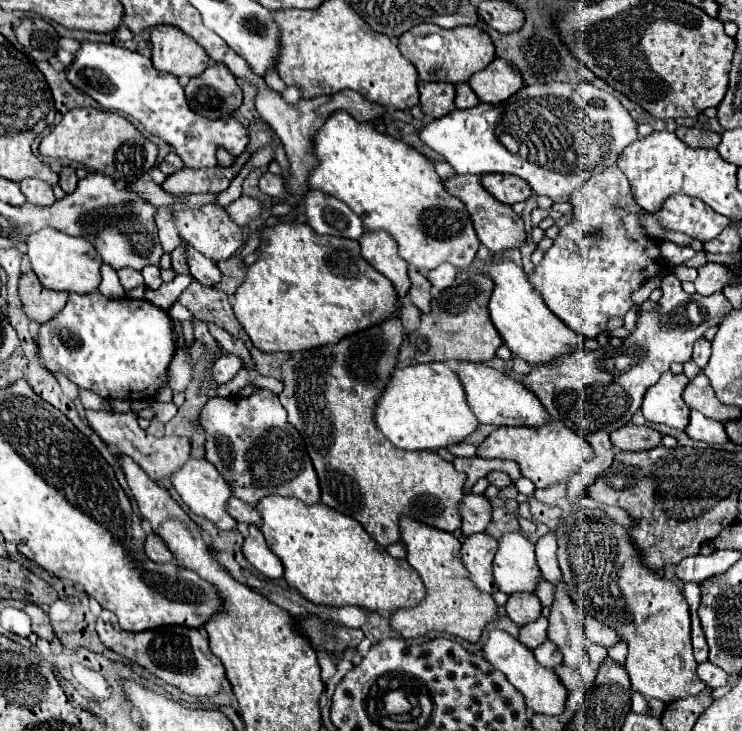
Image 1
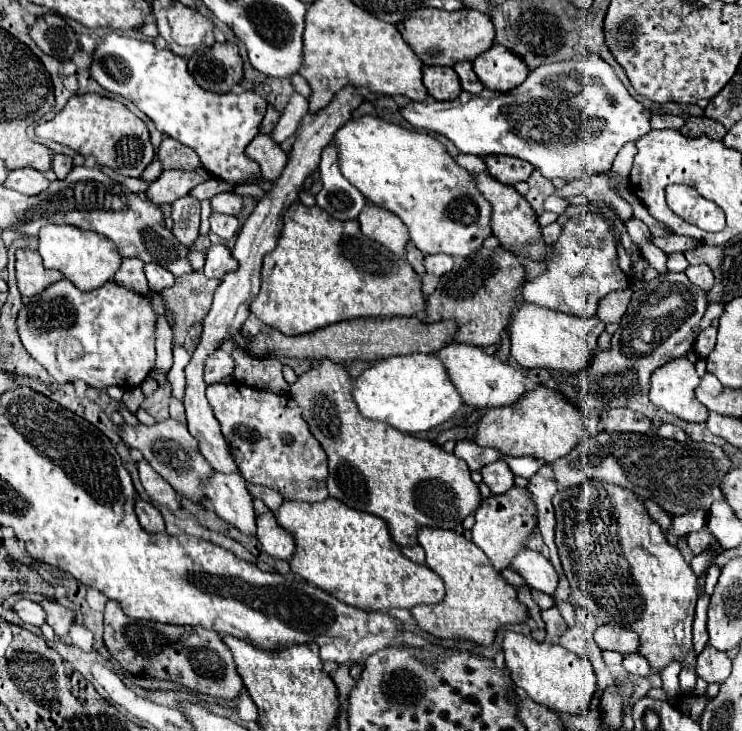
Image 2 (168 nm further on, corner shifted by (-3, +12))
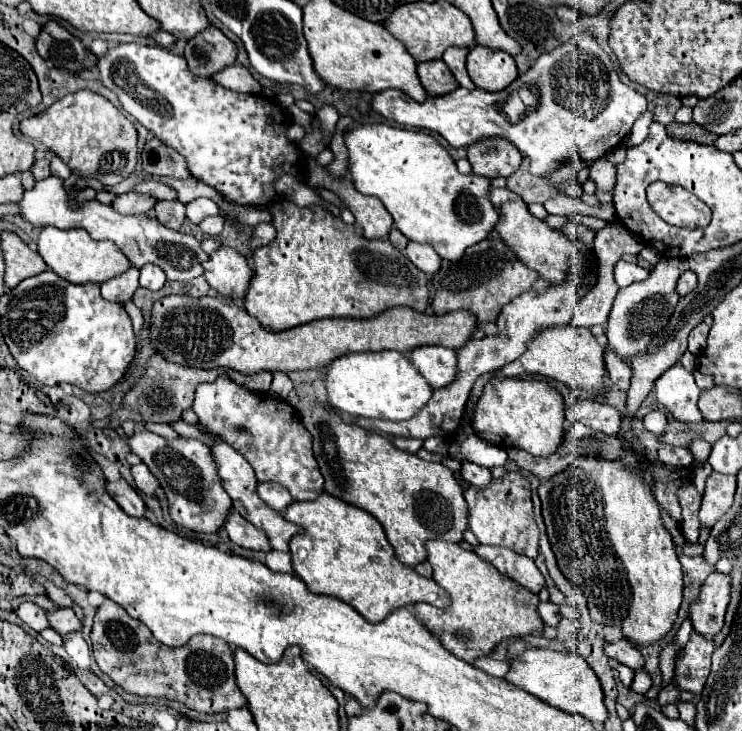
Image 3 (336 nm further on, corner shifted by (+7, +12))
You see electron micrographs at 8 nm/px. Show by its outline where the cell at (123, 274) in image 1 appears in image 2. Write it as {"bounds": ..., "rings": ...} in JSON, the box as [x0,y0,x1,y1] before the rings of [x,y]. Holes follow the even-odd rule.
{"bounds":[114,258,148,294],"rings":[[[124,258],[120,270],[114,276],[114,282],[134,290],[138,294],[148,294],[148,282],[144,276],[144,262],[138,258]]]}

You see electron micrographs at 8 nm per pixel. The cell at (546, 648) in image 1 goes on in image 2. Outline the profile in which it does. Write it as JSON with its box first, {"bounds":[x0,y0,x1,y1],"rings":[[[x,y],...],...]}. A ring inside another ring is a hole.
{"bounds":[542,608,568,636],"rings":[[[558,608],[542,610],[542,620],[546,624],[546,634],[550,634],[550,636],[562,636],[568,628],[566,622],[564,622],[564,618],[560,616]]]}

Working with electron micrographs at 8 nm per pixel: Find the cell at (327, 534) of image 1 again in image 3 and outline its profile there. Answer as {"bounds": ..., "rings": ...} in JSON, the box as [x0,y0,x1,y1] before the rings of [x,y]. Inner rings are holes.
{"bounds":[282,492,448,622],"rings":[[[322,492],[312,502],[292,502],[282,514],[304,528],[302,536],[290,540],[290,554],[294,572],[306,582],[310,592],[330,594],[348,602],[368,622],[380,622],[390,612],[418,602],[448,608],[446,590],[396,558],[382,524],[370,512]]]}

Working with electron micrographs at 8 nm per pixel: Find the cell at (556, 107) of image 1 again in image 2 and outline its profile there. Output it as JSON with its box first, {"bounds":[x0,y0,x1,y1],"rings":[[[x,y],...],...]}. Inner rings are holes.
{"bounds":[400,54,650,180],"rings":[[[588,54],[588,56],[576,56],[572,60],[566,60],[566,62],[554,62],[554,64],[546,64],[546,66],[540,66],[536,70],[532,70],[528,74],[528,78],[516,86],[514,90],[510,92],[490,92],[490,90],[482,90],[480,94],[470,94],[470,92],[462,92],[456,100],[450,100],[450,102],[432,102],[432,104],[424,104],[424,102],[410,102],[406,108],[400,110],[400,114],[414,126],[414,128],[420,128],[420,130],[430,130],[430,132],[438,132],[442,136],[446,136],[460,152],[464,154],[474,154],[474,156],[490,156],[490,154],[496,154],[496,156],[514,156],[514,158],[522,158],[526,162],[530,162],[534,168],[538,168],[542,172],[544,178],[552,180],[552,178],[564,178],[564,180],[578,180],[578,178],[586,178],[586,176],[594,176],[594,174],[600,174],[600,172],[606,172],[610,166],[612,166],[612,160],[616,158],[618,150],[626,144],[626,142],[634,142],[638,140],[640,136],[644,136],[648,130],[650,130],[650,112],[640,104],[636,102],[628,90],[624,88],[624,84],[618,80],[618,76],[614,74],[614,70],[596,54]]]}

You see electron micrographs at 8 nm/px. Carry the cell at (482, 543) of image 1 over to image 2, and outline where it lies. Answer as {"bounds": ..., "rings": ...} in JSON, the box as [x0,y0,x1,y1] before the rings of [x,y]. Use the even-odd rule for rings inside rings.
{"bounds":[472,486,536,572],"rings":[[[518,486],[510,488],[506,494],[490,496],[488,500],[484,500],[474,516],[476,516],[476,524],[472,528],[472,542],[488,556],[490,564],[498,572],[502,572],[510,564],[512,556],[524,546],[524,538],[536,526],[536,506],[528,490]]]}

